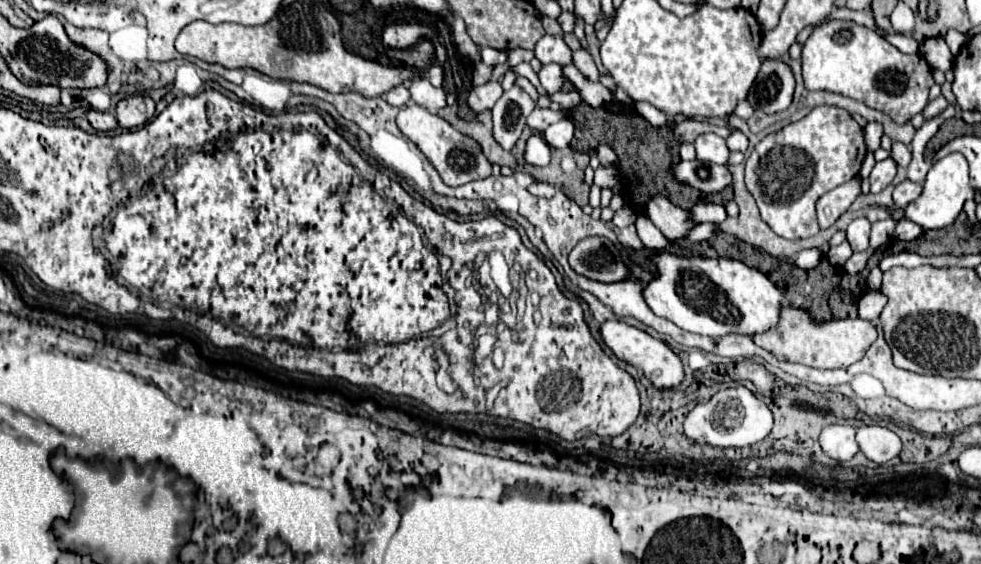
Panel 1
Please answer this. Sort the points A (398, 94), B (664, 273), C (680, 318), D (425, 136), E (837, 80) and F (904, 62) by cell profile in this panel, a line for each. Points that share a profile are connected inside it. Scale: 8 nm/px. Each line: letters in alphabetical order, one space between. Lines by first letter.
A
B C
D
E F

